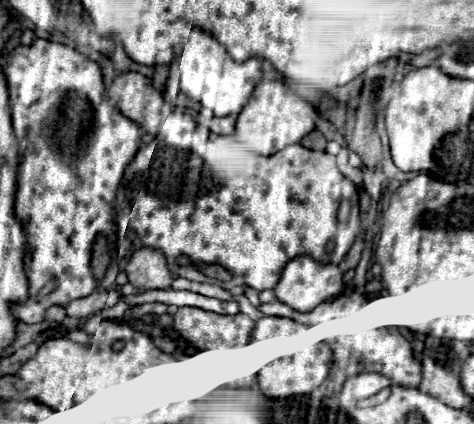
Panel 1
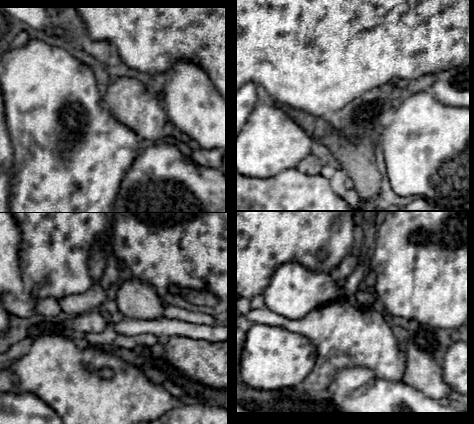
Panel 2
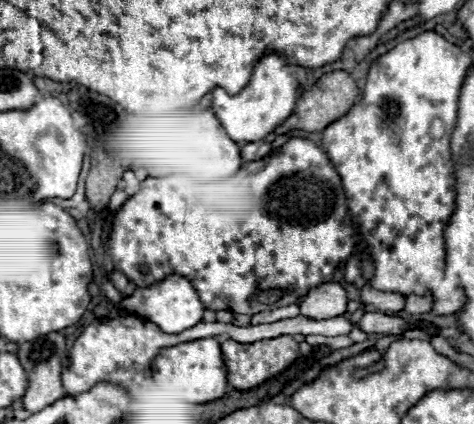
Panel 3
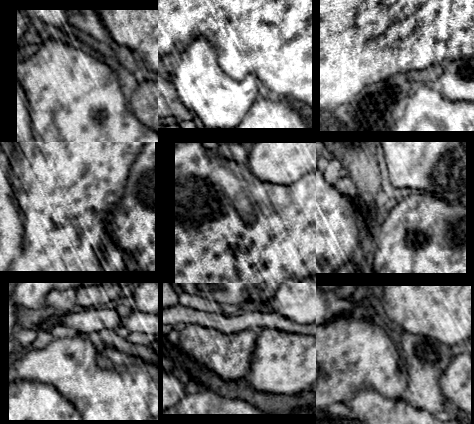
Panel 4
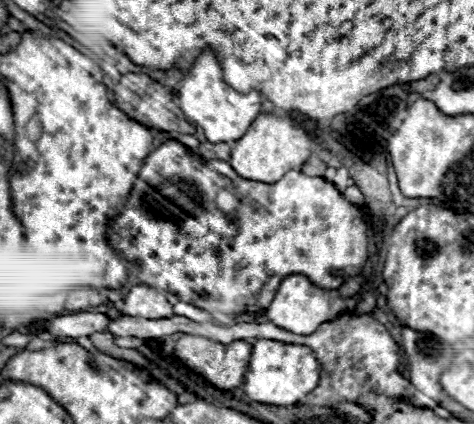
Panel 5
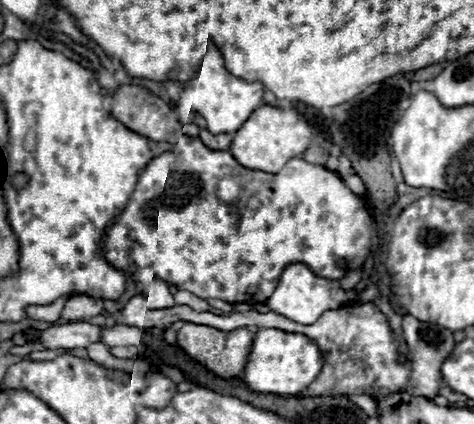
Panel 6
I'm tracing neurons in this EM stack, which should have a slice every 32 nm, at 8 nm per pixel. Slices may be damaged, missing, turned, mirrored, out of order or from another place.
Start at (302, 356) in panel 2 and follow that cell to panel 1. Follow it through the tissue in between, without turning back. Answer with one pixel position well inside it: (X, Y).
(289, 365)

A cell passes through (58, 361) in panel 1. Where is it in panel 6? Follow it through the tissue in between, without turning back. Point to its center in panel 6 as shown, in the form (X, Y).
(101, 407)

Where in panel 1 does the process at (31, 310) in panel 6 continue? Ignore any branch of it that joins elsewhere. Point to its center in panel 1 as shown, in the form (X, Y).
(55, 314)

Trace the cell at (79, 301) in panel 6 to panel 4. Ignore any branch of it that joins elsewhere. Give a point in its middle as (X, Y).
(90, 296)

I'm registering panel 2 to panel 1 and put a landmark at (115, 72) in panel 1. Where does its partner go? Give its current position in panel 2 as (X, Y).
(111, 76)

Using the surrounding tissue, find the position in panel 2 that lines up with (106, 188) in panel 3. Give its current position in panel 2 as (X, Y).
(362, 185)

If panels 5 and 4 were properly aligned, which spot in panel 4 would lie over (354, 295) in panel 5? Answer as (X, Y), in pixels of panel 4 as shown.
(351, 297)

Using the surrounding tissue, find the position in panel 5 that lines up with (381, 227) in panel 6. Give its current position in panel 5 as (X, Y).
(379, 238)

